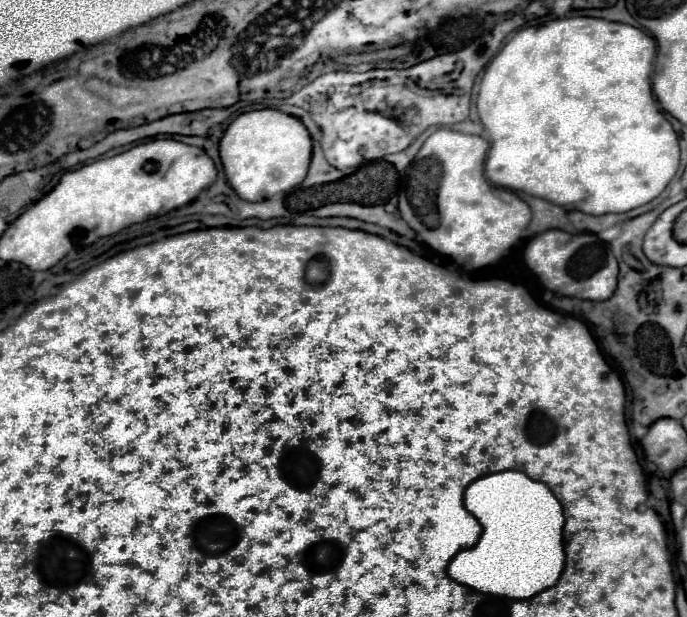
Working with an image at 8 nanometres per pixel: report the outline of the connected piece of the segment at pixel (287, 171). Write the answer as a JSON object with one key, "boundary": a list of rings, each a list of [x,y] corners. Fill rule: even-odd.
{"boundary":[[[255,110],[239,114],[219,142],[219,156],[229,186],[247,202],[261,202],[287,192],[303,182],[311,160],[311,136],[307,128],[279,110]]]}

